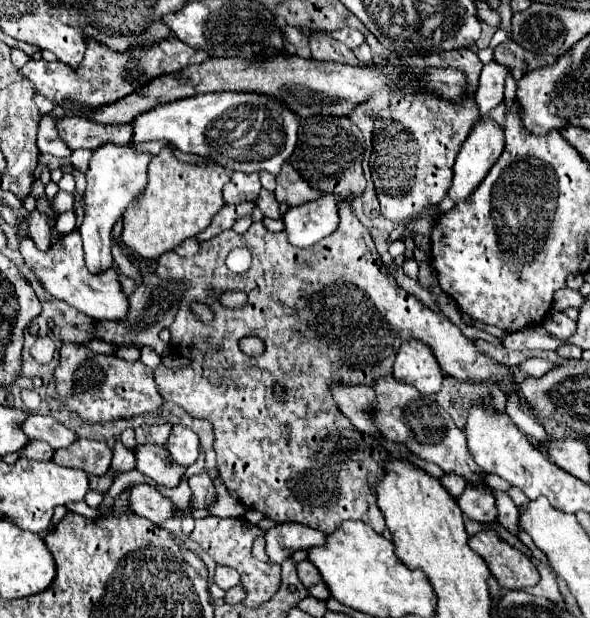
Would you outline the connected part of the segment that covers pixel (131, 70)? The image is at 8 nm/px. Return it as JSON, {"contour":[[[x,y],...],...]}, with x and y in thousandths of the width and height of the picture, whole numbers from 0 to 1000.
{"contour":[[[297,58],[263,68],[256,78],[219,78],[212,84],[195,84],[158,61],[144,61],[144,71],[147,84],[131,110],[117,110],[103,100],[66,100],[59,107],[59,97],[53,94],[29,117],[39,126],[53,129],[61,146],[93,168],[102,170],[107,162],[131,162],[147,175],[168,175],[212,159],[266,123],[300,117],[320,104],[337,104],[354,94],[347,84],[307,71],[307,65],[300,65]]]}

